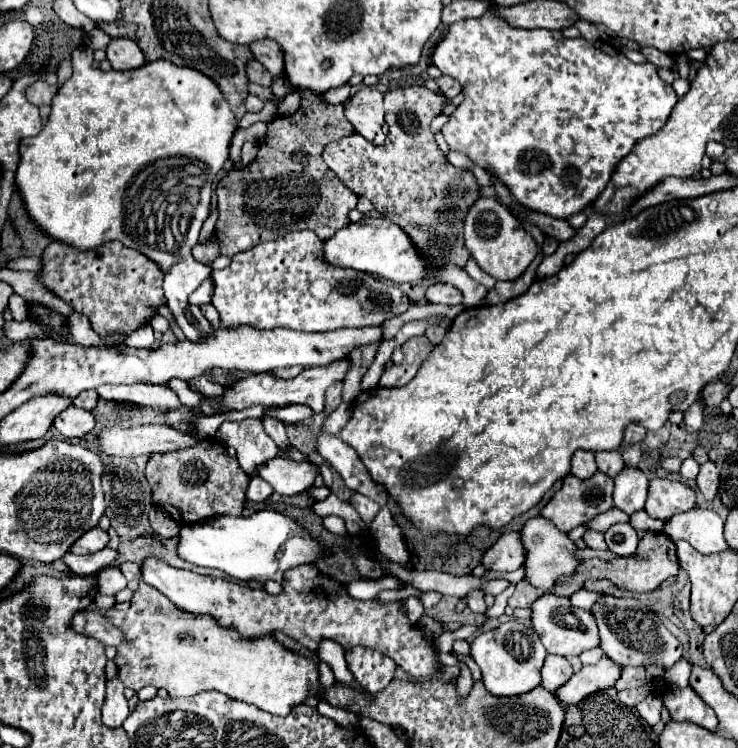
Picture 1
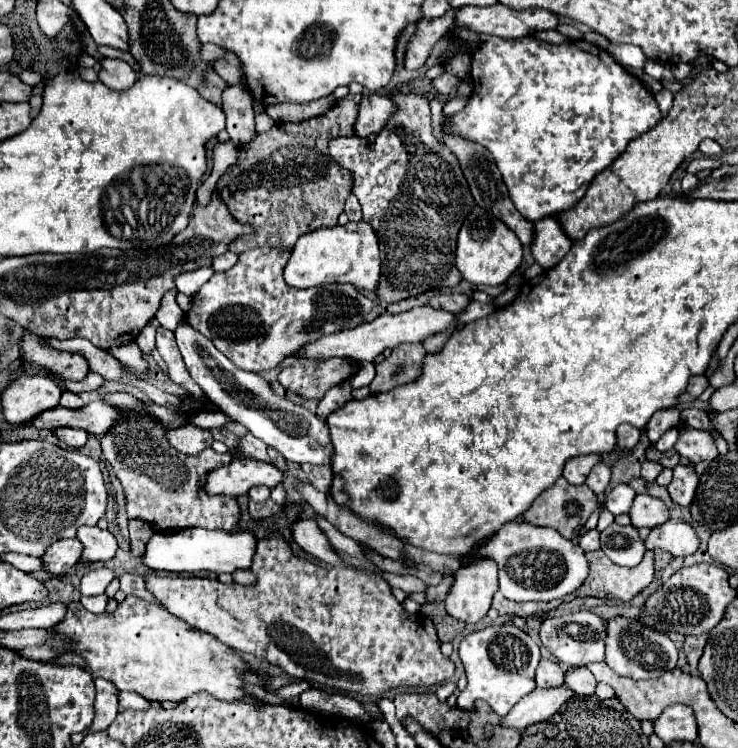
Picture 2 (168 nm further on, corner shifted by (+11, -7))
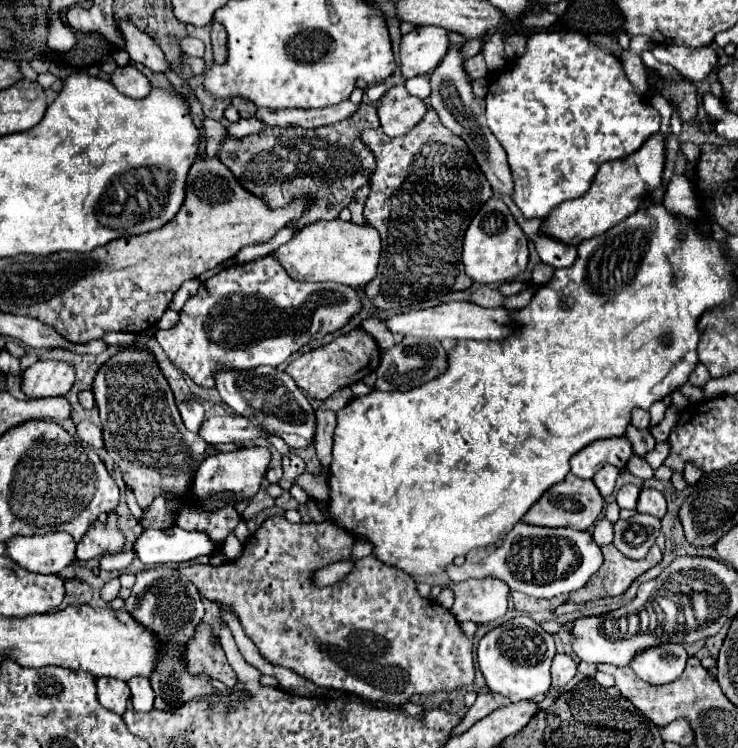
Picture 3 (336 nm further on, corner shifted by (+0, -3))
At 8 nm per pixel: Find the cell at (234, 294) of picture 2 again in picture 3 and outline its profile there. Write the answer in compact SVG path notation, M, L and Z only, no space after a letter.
M266 255L250 263L230 265L204 281L194 297L186 301L180 311L180 321L176 327L158 333L158 343L172 359L172 363L186 373L192 381L202 387L214 387L212 373L216 367L236 367L252 369L260 365L278 367L286 363L294 353L298 353L306 343L322 339L352 321L362 309L360 297L354 287L340 283L300 283L294 281L276 257Z

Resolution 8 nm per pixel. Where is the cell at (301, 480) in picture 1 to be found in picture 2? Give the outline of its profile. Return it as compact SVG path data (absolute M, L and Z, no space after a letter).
M235 457L229 465L209 471L205 481L205 491L209 495L229 495L239 497L247 495L255 485L275 487L283 479L283 473L277 471L271 463L263 463L249 457Z

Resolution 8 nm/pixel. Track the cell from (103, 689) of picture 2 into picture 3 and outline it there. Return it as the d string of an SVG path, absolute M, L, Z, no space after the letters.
M98 679L98 701L106 709L122 715L126 711L128 699L130 699L130 689L124 681L120 681L120 679Z

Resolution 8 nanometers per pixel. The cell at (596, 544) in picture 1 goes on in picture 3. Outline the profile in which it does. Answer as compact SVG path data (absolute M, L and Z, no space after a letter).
M600 519L600 521L594 525L592 535L594 535L594 541L596 541L600 547L612 543L612 537L614 537L614 533L612 533L612 523L610 523L608 519Z

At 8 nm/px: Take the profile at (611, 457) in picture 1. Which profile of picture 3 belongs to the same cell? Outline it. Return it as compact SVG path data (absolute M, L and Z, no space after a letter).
M604 465L604 467L594 475L594 479L592 479L592 481L594 481L594 483L596 483L596 487L600 489L600 493L602 493L604 497L608 497L608 495L612 493L614 485L616 485L618 475L620 475L620 469L618 469L618 467Z

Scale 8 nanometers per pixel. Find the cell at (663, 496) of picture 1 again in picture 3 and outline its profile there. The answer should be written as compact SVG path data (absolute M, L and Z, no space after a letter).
M642 489L636 509L638 509L638 513L648 513L648 515L662 519L666 515L666 499L656 489Z

